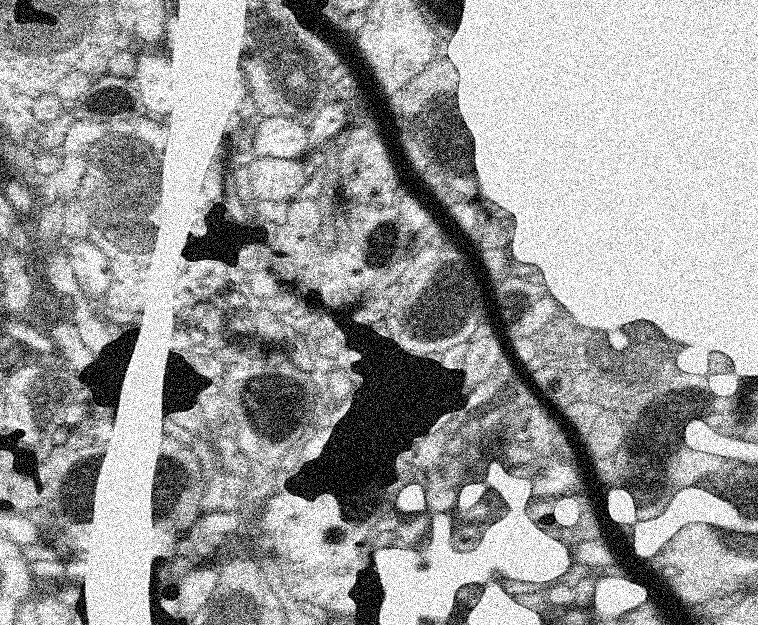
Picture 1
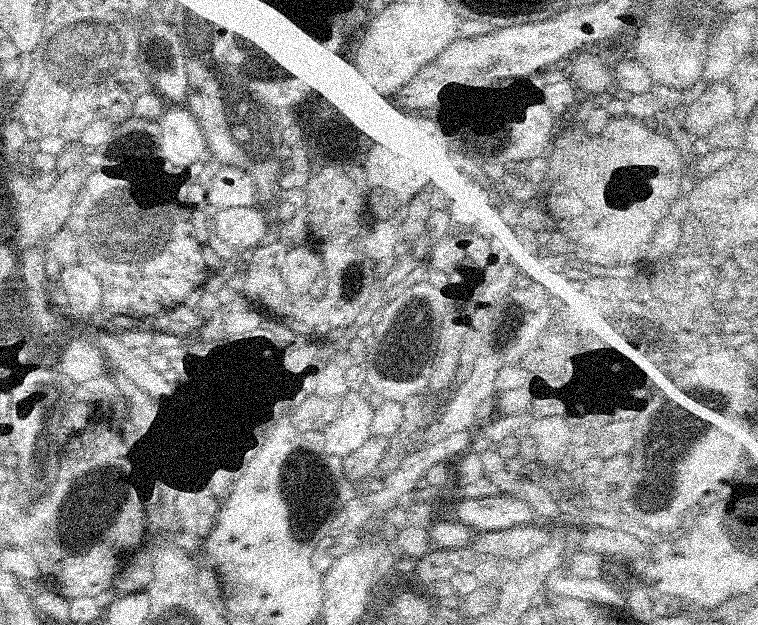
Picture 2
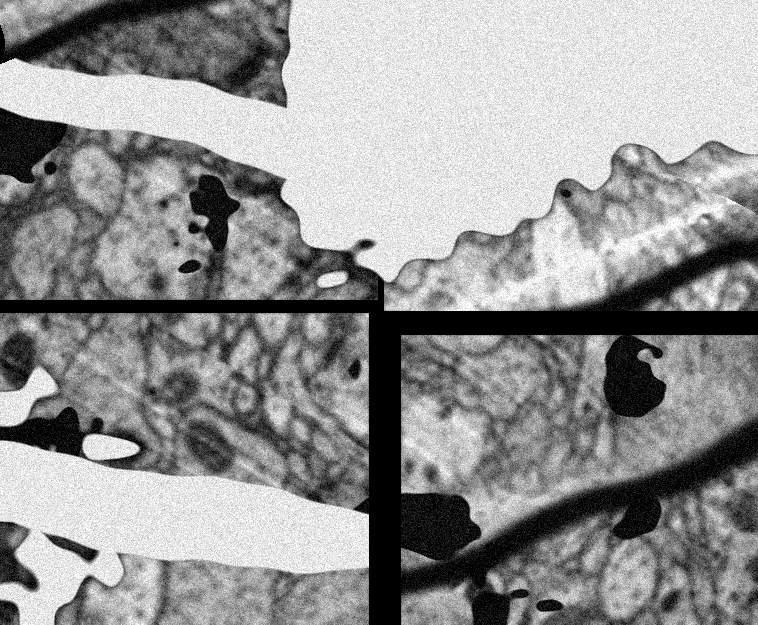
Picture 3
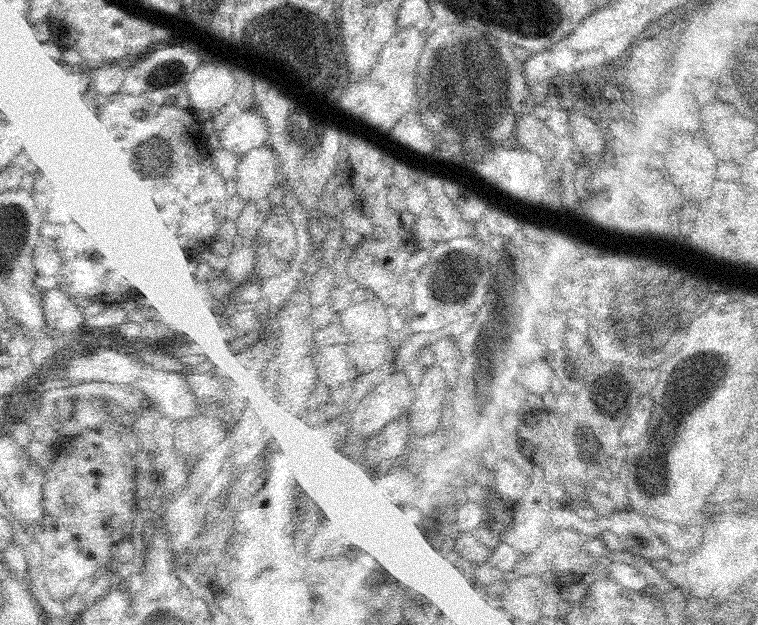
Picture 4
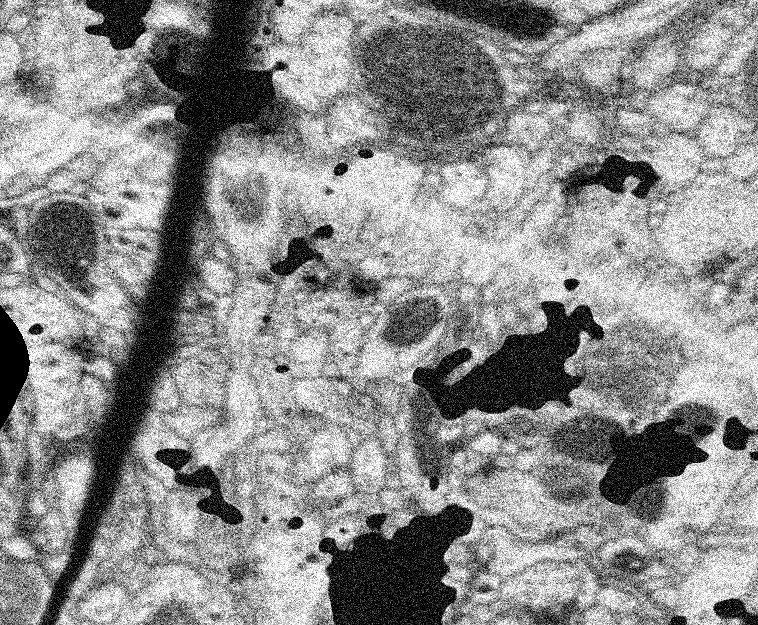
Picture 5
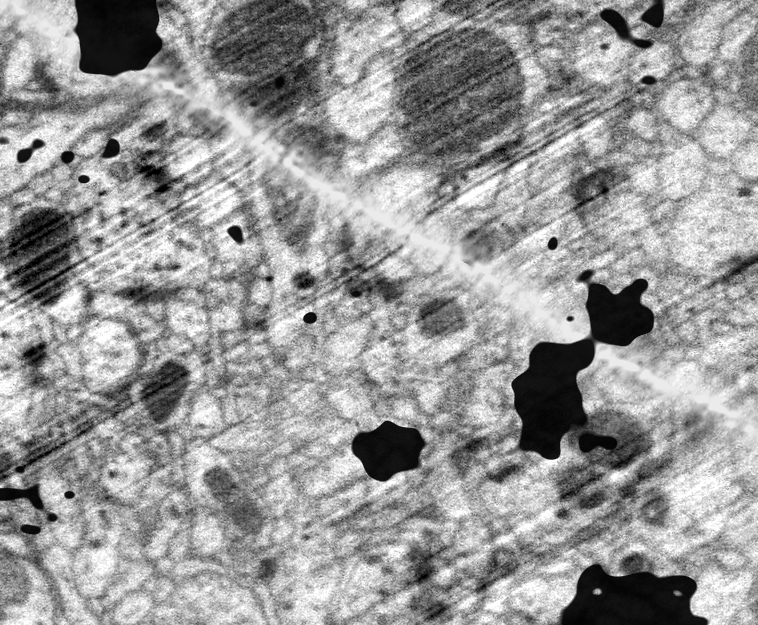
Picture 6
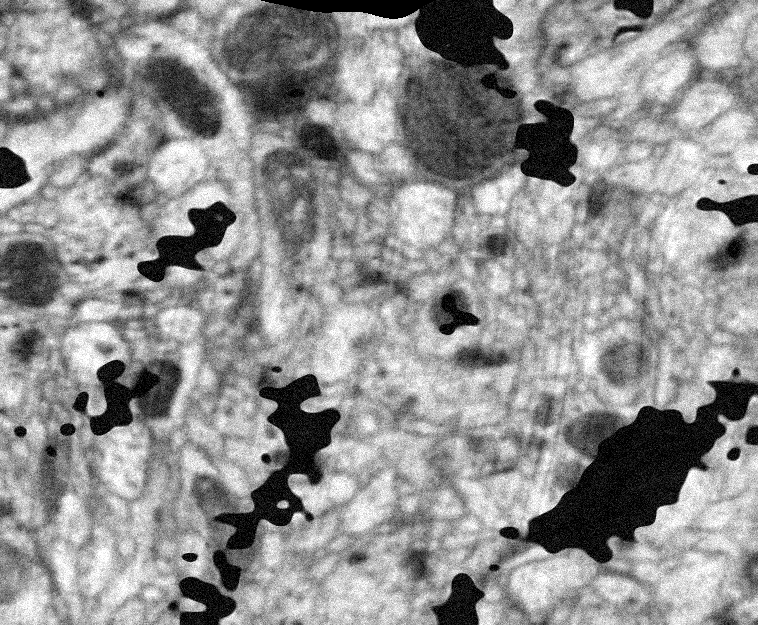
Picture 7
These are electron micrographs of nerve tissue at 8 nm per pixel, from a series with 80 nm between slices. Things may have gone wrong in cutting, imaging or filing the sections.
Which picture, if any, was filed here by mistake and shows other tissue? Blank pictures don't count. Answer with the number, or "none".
3

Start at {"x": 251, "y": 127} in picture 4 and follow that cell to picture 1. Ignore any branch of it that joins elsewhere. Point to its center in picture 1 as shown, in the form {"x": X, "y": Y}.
{"x": 274, "y": 138}

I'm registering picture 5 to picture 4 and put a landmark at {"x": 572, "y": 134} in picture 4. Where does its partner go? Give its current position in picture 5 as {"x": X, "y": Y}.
{"x": 565, "y": 120}

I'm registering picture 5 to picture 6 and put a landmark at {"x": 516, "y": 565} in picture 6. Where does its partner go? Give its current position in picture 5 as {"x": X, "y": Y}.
{"x": 506, "y": 559}

